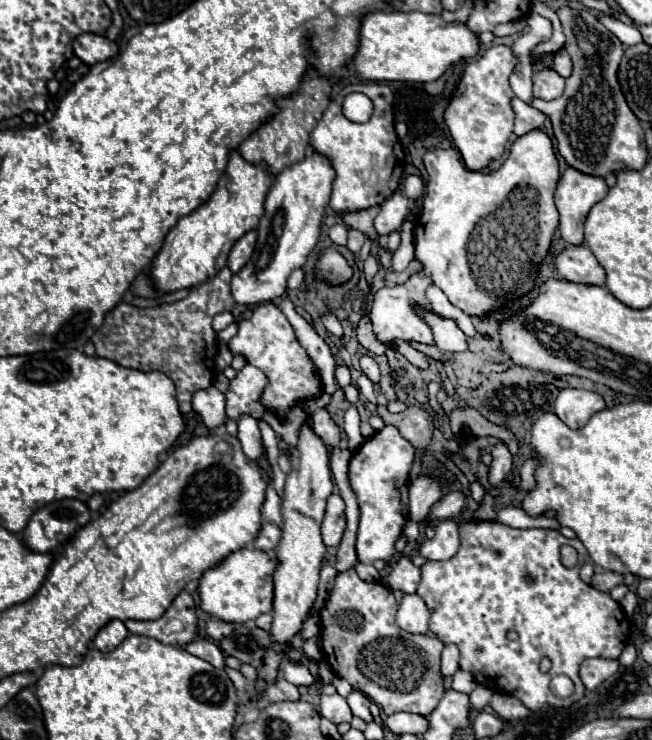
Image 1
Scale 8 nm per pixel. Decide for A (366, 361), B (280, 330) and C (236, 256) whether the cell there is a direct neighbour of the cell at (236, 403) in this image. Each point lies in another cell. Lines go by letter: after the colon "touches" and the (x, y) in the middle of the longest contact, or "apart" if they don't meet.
A: apart
B: touches (267, 383)
C: apart

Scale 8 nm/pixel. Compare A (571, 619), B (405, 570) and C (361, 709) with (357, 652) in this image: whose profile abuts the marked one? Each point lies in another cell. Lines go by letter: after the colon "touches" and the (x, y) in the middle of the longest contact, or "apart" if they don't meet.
A: touches (437, 638)
B: touches (386, 585)
C: touches (363, 693)

